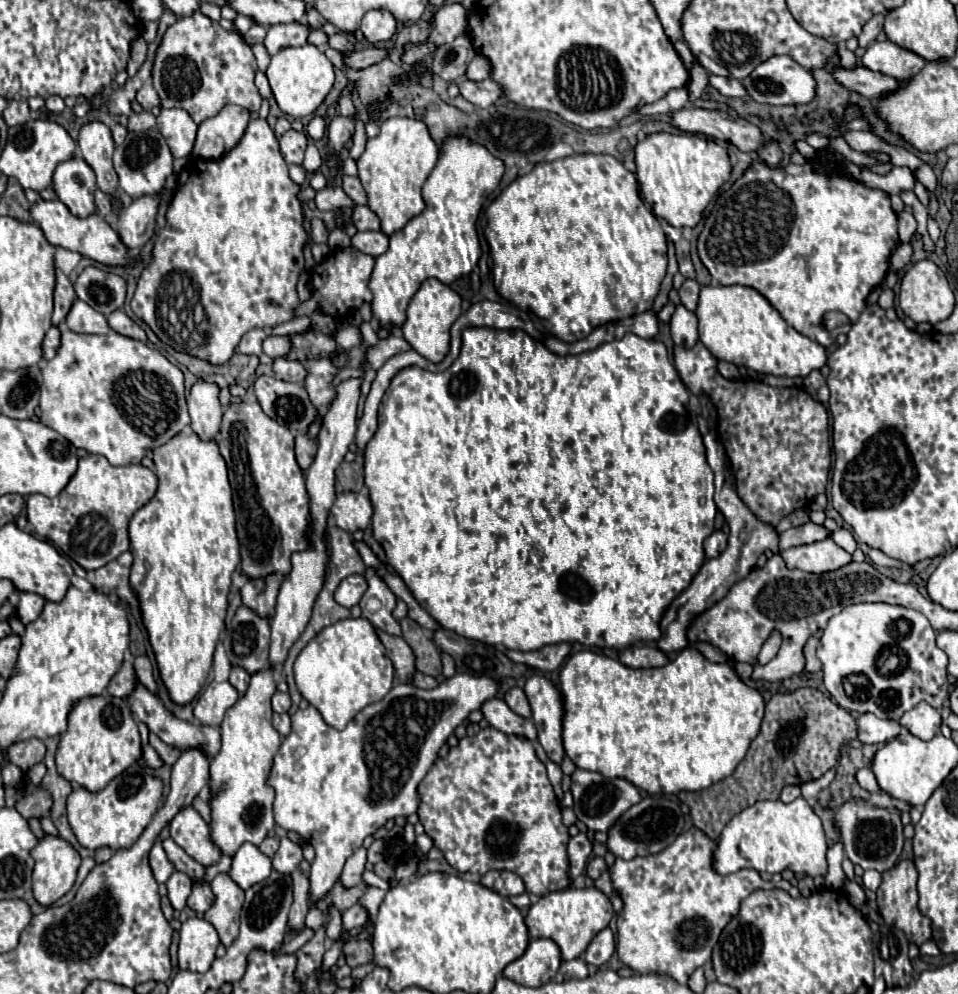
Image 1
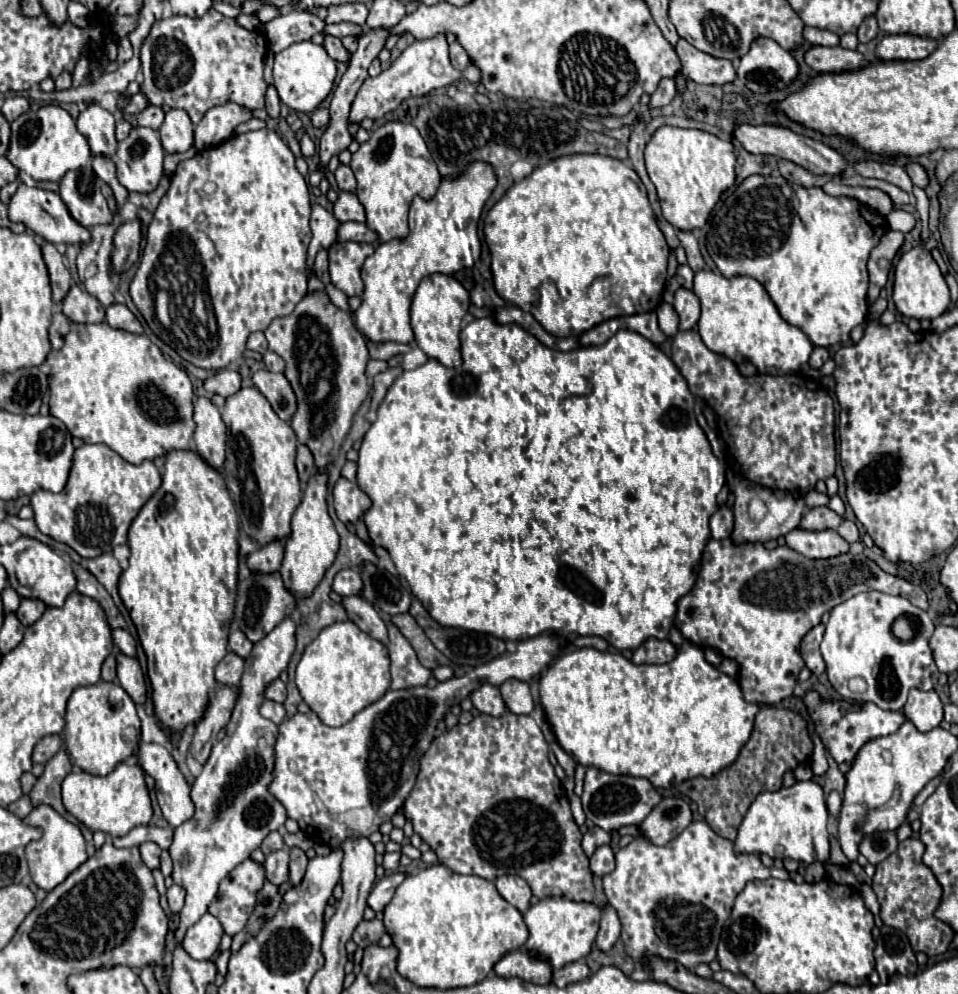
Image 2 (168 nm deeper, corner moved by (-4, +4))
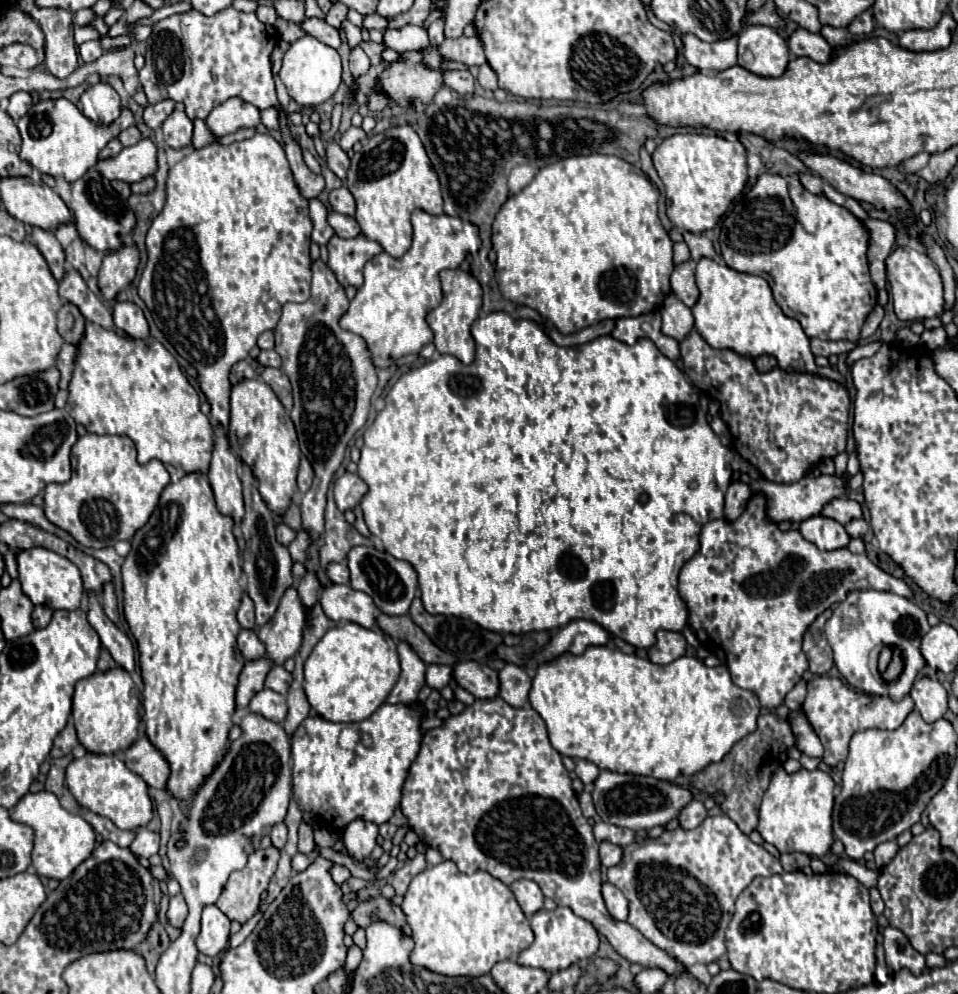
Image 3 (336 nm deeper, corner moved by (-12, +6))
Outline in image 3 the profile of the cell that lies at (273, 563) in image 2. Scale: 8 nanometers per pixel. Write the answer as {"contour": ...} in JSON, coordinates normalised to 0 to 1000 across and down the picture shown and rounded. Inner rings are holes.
{"contour":[[[290,526],[288,528],[288,540],[290,540],[290,544],[294,546],[294,548],[301,548],[307,540],[309,540],[309,534],[305,534],[301,528],[296,528],[296,526]]]}

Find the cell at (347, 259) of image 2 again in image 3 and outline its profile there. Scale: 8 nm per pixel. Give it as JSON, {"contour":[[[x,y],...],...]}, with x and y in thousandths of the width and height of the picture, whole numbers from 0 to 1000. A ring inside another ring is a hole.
{"contour":[[[349,236],[342,242],[342,269],[349,273],[357,289],[376,289],[380,283],[378,271],[382,263],[395,255],[399,255],[399,248],[378,236],[367,240],[355,240]]]}

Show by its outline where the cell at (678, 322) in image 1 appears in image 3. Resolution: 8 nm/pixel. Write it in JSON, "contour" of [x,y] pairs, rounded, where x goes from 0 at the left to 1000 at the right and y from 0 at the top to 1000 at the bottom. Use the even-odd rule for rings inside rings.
{"contour":[[[714,263],[704,269],[701,279],[699,279],[701,295],[718,309],[722,309],[724,303],[729,303],[729,289],[724,283],[724,267],[727,267],[724,263]]]}

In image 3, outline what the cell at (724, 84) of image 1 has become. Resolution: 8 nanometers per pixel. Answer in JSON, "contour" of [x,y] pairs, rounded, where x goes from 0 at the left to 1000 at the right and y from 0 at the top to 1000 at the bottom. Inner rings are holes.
{"contour":[[[714,33],[710,35],[710,39],[714,43],[716,61],[731,71],[754,71],[768,65],[768,37],[737,43],[731,41],[727,35]]]}

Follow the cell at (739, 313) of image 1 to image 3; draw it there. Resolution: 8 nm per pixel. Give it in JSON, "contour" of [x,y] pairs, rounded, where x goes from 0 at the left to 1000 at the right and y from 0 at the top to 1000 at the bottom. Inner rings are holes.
{"contour":[[[733,259],[727,267],[727,287],[731,299],[722,309],[722,317],[727,321],[724,331],[741,349],[764,351],[781,361],[808,357],[816,371],[854,375],[875,385],[882,384],[882,379],[866,368],[852,369],[843,339],[839,337],[835,325],[816,315],[806,299],[804,287],[795,279],[770,275],[758,267],[749,267],[739,259]]]}

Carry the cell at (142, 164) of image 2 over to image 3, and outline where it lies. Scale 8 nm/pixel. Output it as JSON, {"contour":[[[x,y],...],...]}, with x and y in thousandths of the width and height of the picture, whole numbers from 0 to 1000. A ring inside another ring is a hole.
{"contour":[[[148,140],[144,146],[129,148],[121,158],[102,160],[98,170],[115,182],[123,180],[132,184],[142,184],[154,176],[161,176],[163,156],[165,156],[165,150],[161,142]]]}

